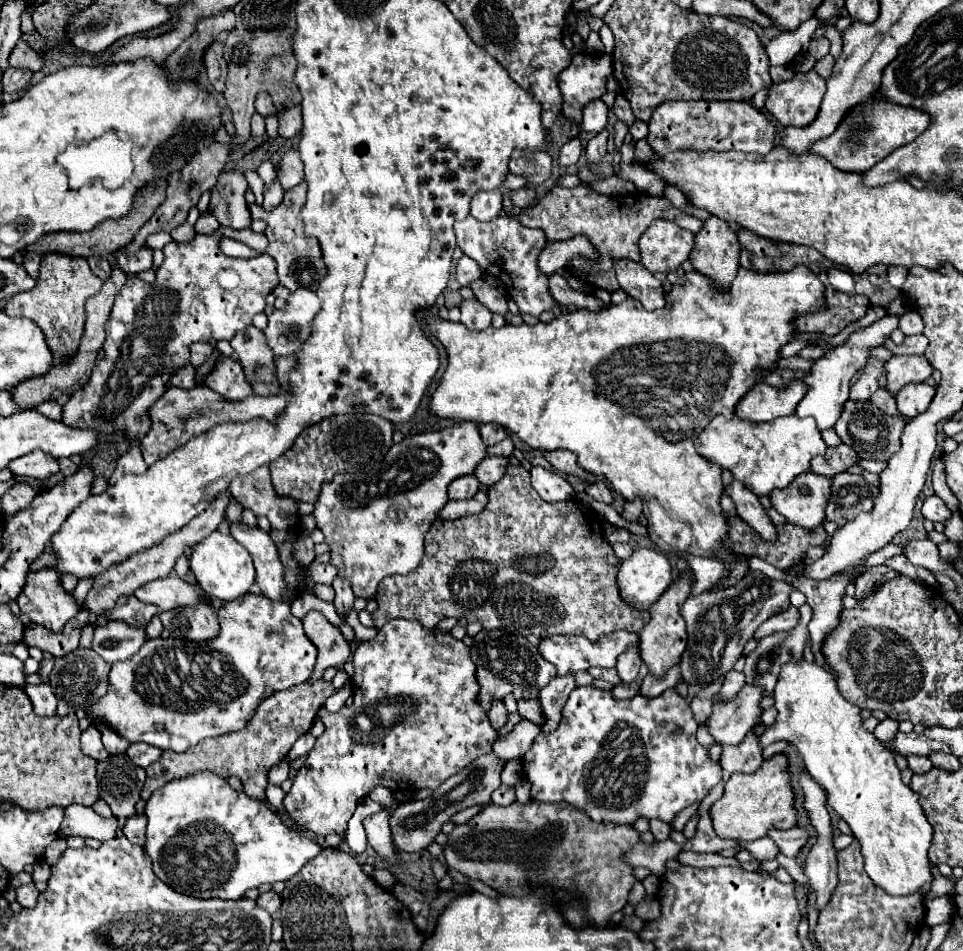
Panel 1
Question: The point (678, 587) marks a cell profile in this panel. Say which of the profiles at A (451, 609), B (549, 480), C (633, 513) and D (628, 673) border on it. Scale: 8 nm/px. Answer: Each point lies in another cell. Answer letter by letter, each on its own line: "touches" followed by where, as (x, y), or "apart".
A: touches (647, 622)
B: apart
C: apart
D: touches (639, 654)

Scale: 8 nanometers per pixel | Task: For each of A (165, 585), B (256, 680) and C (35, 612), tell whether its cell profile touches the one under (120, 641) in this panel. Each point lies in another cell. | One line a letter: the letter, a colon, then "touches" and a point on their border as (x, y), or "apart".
A: apart
B: touches (132, 655)
C: apart

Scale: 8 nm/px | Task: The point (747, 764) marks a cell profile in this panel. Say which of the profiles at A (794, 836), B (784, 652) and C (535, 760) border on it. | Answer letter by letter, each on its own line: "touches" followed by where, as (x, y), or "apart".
A: apart
B: apart
C: touches (721, 770)

